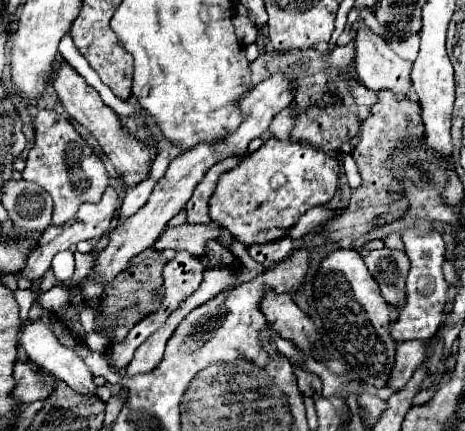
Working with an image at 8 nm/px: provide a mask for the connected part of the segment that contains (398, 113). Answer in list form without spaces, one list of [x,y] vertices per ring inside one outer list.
[[[378,90],[376,98],[378,100],[370,108],[370,116],[362,122],[360,142],[352,152],[352,158],[356,160],[358,172],[362,176],[362,184],[360,184],[360,188],[352,190],[352,198],[350,198],[348,206],[340,208],[338,212],[356,212],[360,208],[368,208],[368,206],[376,206],[376,204],[384,204],[384,202],[394,202],[394,200],[402,198],[402,186],[398,184],[396,178],[388,176],[386,158],[396,148],[402,148],[402,144],[414,142],[422,136],[424,128],[420,122],[420,104],[410,100],[410,98],[392,94],[392,90]]]

